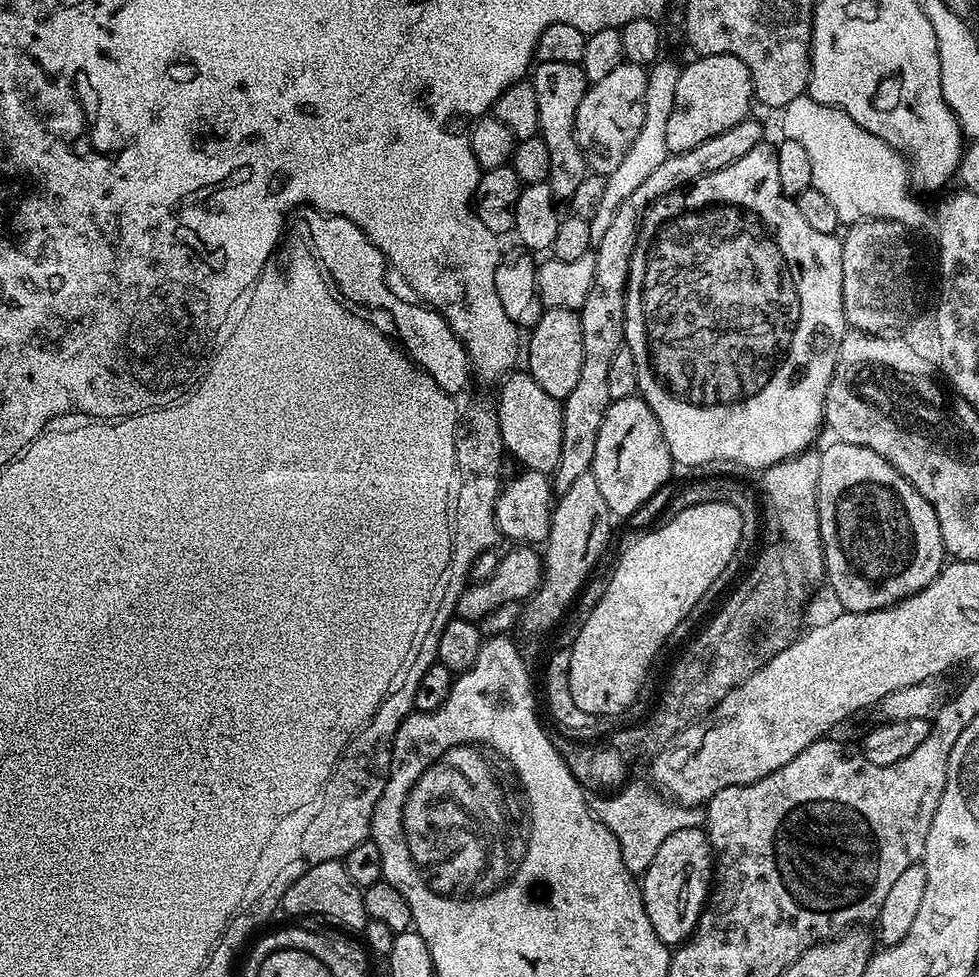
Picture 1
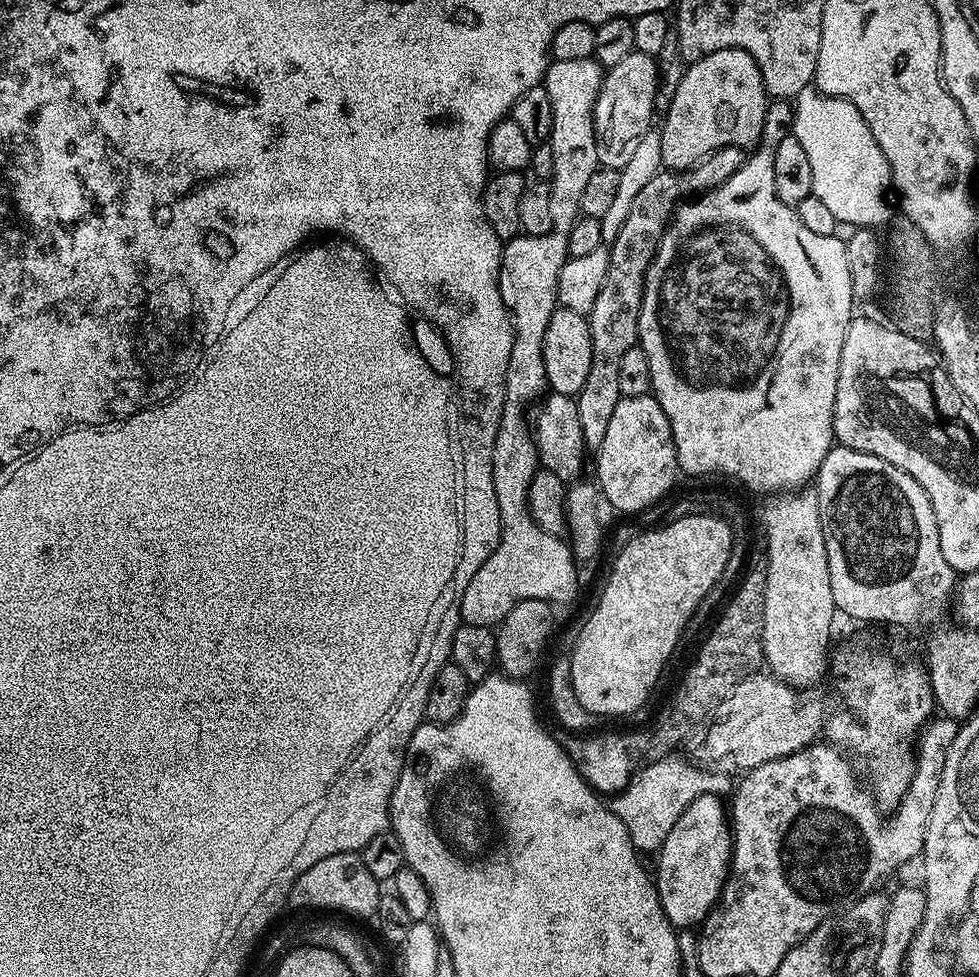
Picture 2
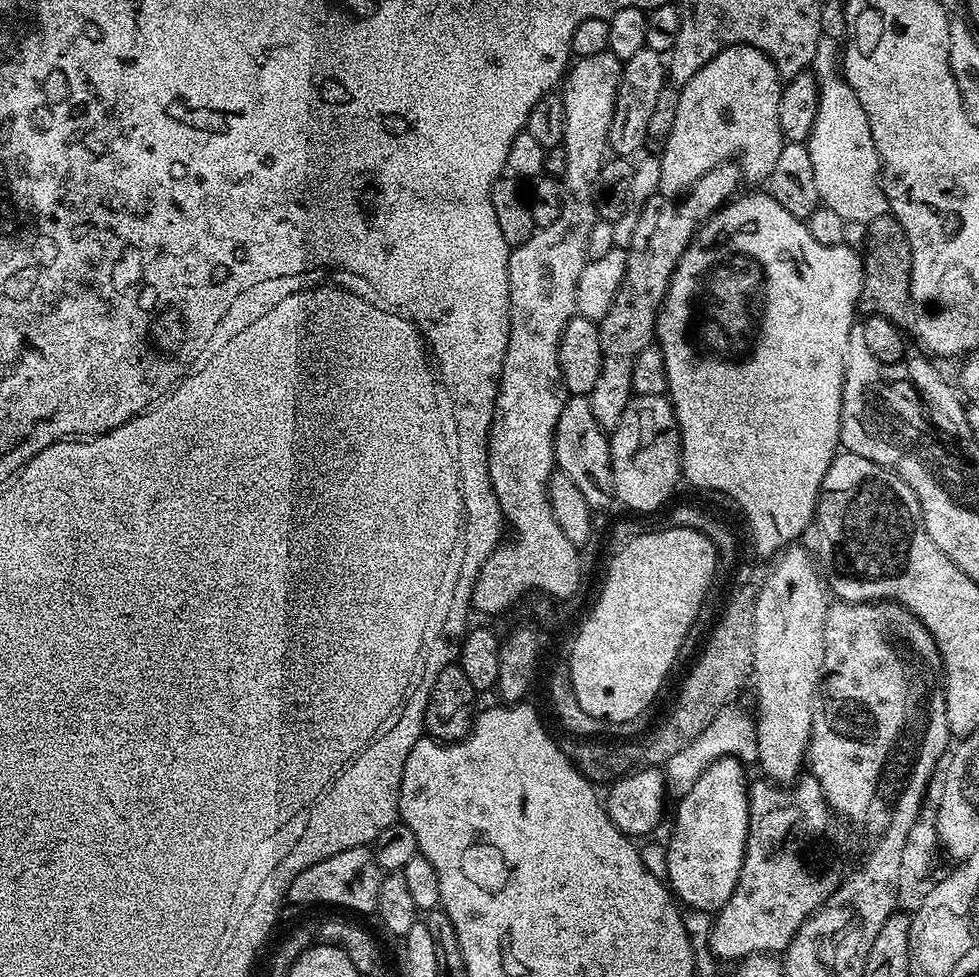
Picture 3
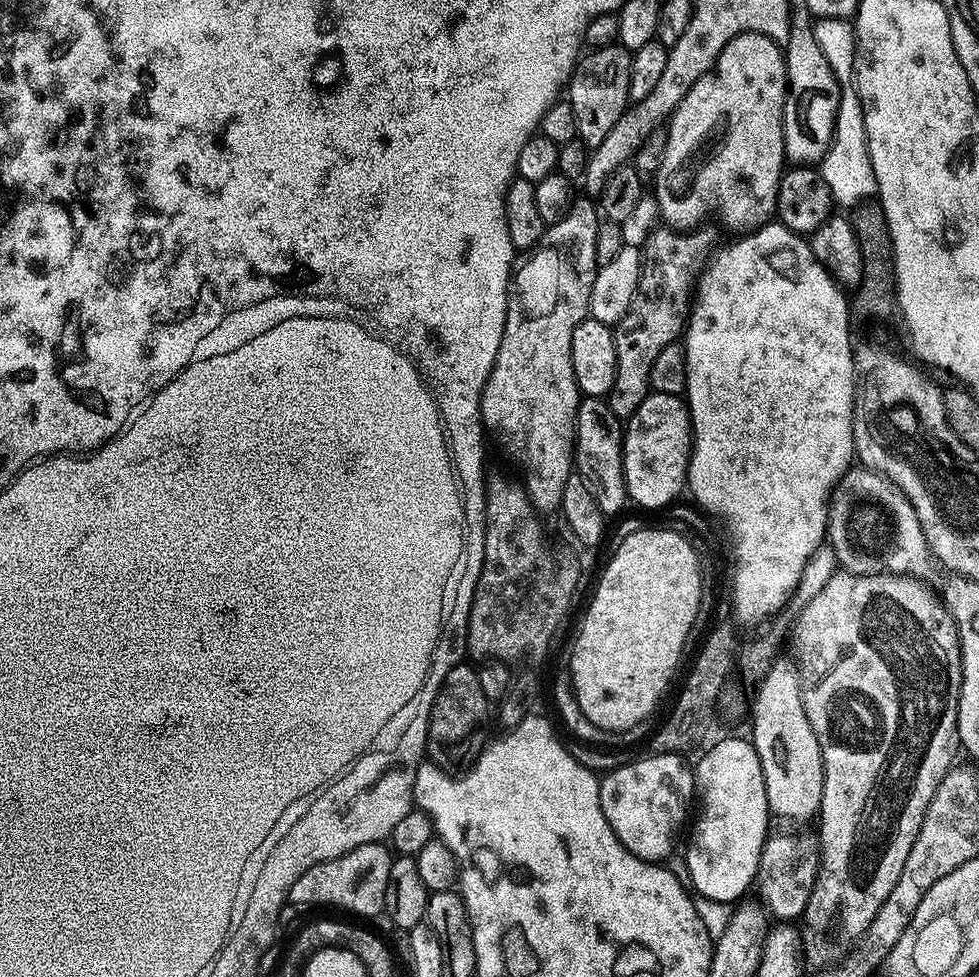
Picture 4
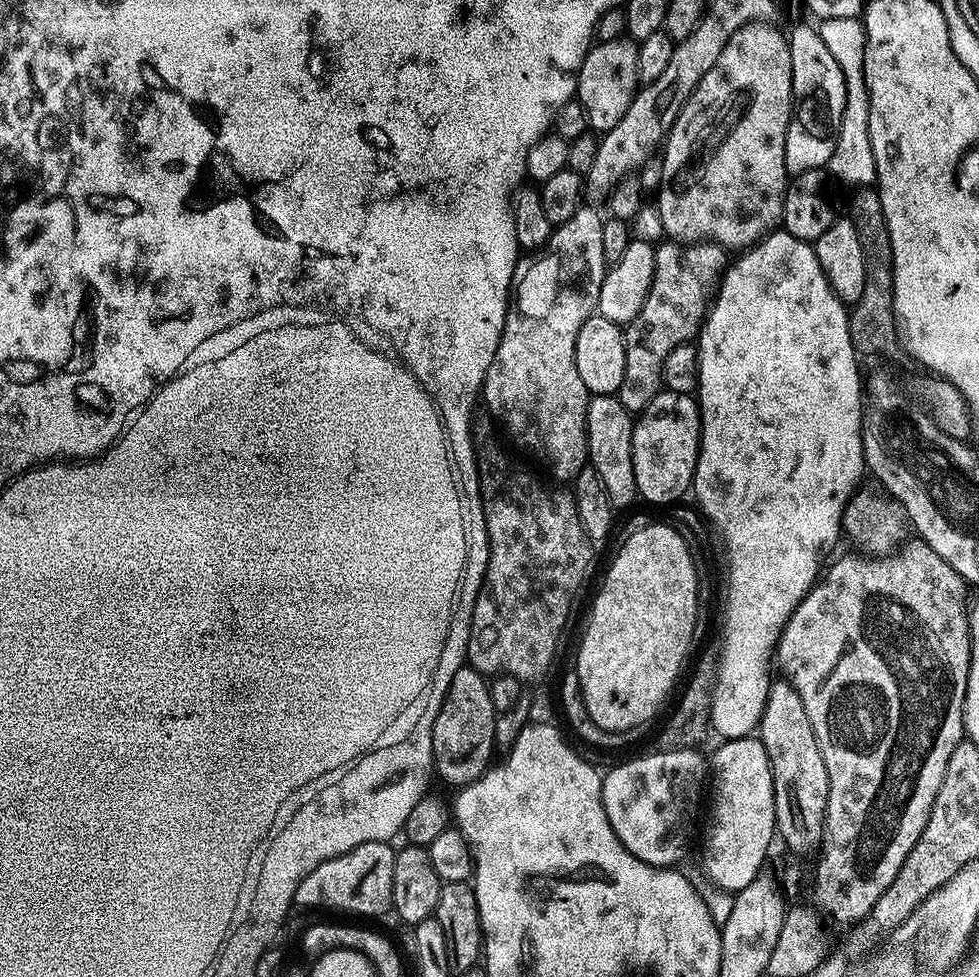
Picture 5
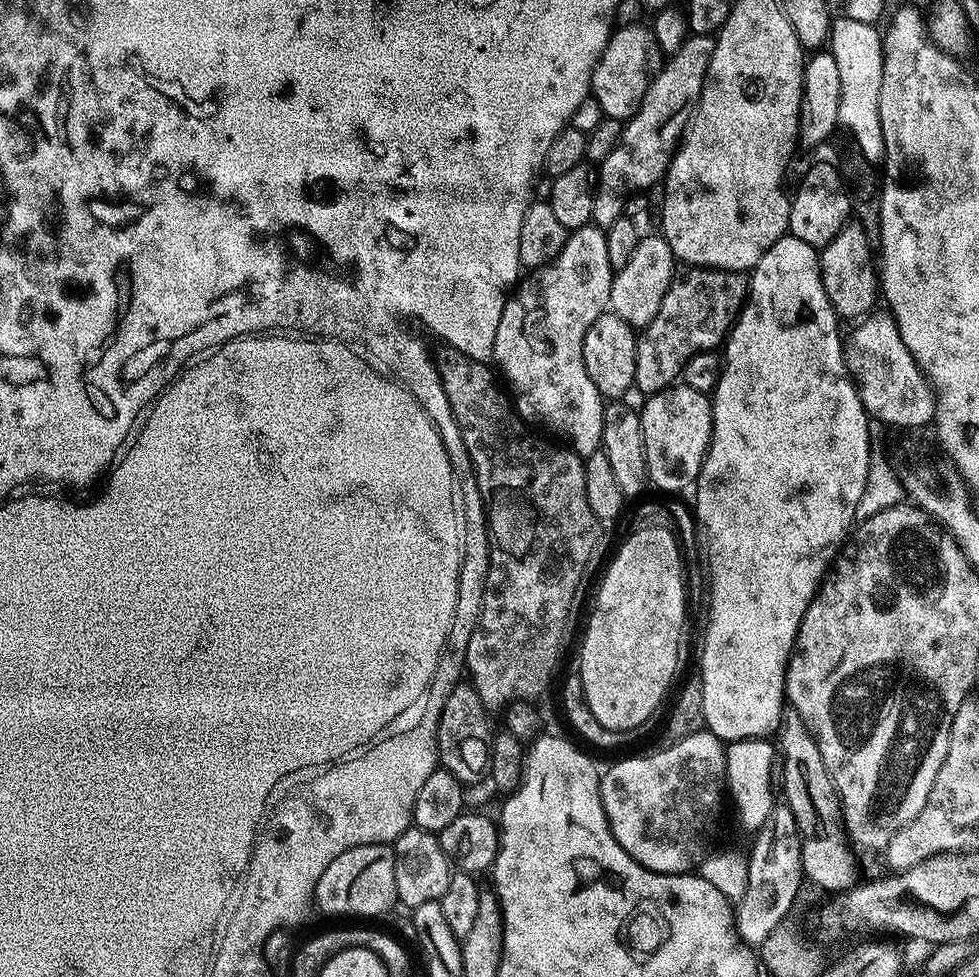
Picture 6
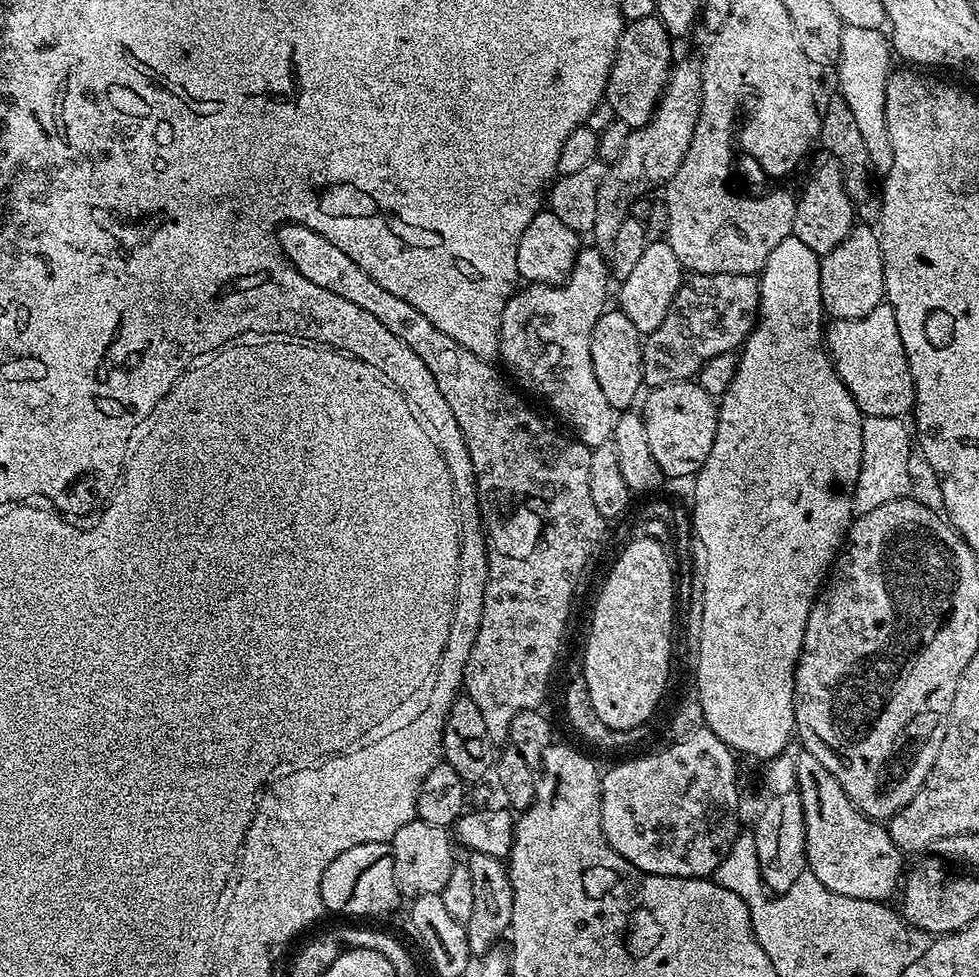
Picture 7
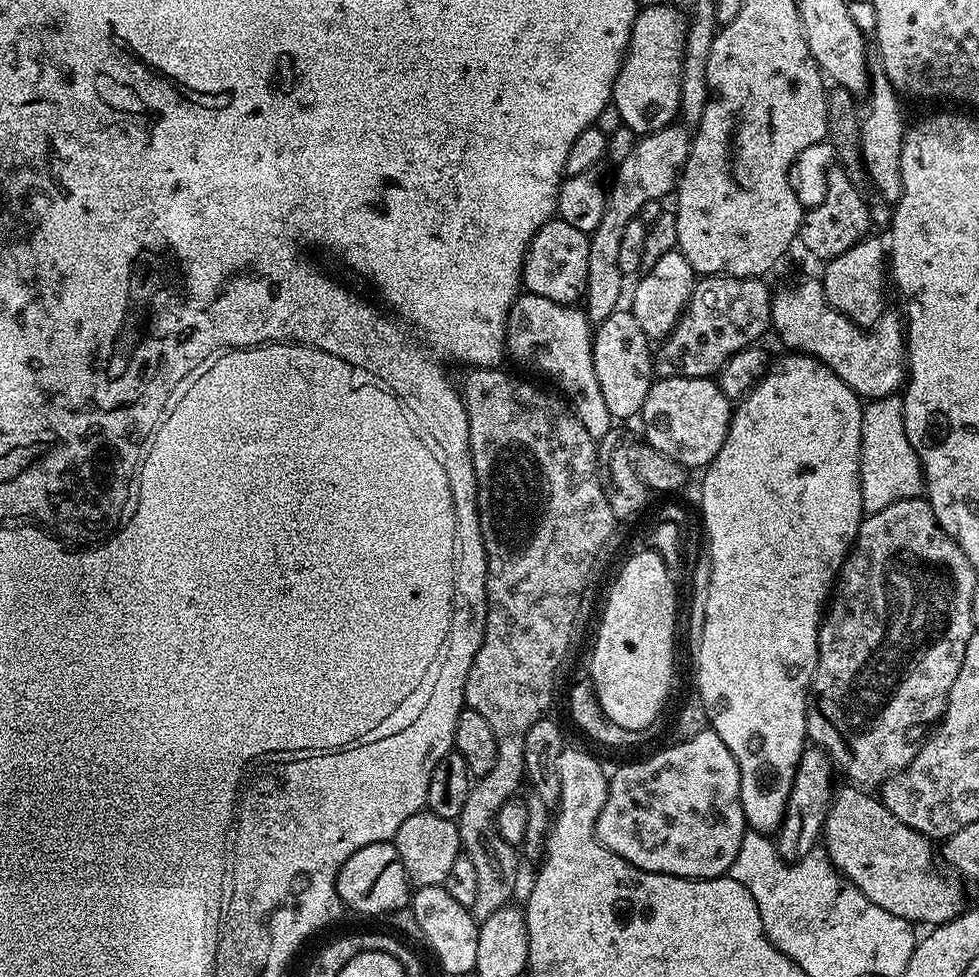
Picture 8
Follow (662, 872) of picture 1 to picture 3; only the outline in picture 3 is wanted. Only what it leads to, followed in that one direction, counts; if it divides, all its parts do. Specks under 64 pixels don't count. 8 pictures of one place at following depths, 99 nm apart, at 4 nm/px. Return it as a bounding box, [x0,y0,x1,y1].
[667,756,749,914]

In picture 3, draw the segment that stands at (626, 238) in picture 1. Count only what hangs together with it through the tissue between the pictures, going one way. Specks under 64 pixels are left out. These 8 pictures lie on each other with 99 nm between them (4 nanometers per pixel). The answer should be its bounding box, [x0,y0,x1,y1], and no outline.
[588,160,742,430]

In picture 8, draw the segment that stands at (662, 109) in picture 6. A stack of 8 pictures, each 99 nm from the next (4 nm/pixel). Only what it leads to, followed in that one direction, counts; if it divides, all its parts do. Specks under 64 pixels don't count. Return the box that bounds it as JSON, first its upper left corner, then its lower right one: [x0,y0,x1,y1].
[586,122,689,325]

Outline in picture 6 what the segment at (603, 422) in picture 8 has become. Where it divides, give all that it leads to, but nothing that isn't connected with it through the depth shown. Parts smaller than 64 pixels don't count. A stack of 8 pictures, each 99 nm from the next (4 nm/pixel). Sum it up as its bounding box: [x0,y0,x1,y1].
[490,223,614,458]

